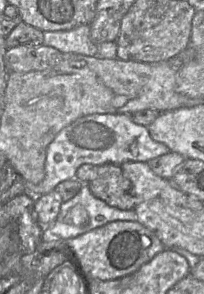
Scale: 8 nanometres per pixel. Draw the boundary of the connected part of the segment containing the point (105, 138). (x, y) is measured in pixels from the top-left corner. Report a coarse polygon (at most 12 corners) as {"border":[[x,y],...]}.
{"border":[[90,114],[48,145],[49,193],[83,164],[148,162],[169,148],[128,114]]}

